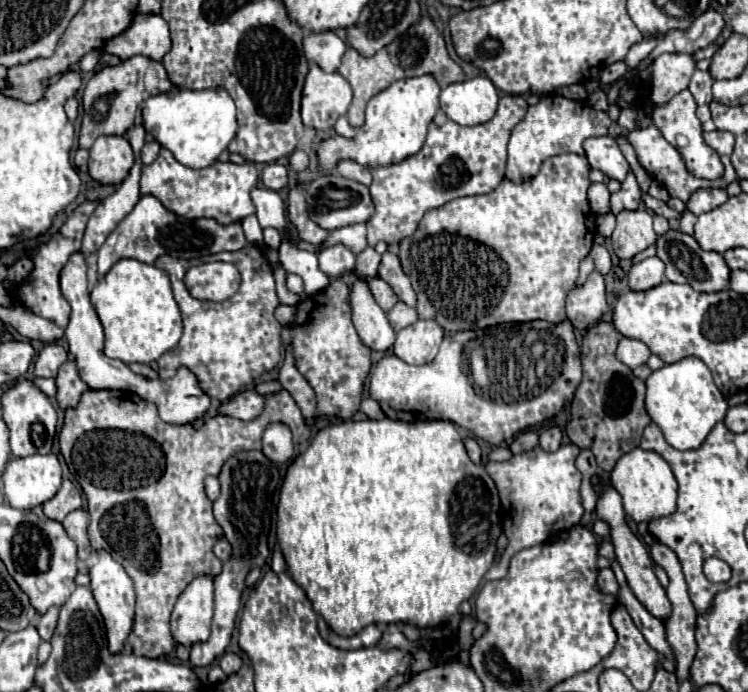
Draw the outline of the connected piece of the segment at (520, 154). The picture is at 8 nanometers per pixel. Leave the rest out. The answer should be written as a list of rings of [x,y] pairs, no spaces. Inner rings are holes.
[[[560,94],[544,96],[538,104],[530,106],[526,116],[520,124],[512,130],[510,142],[508,142],[508,166],[506,166],[506,178],[514,184],[520,184],[524,180],[530,180],[538,174],[540,164],[556,154],[564,152],[576,152],[584,154],[582,142],[590,136],[604,136],[610,126],[610,116],[602,110],[594,110],[588,102],[568,100]]]

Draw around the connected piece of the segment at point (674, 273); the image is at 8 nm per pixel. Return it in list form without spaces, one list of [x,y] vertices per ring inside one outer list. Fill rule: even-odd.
[[[670,230],[666,236],[658,238],[656,256],[666,264],[666,276],[670,282],[688,282],[696,292],[720,292],[730,284],[730,268],[722,254],[706,252],[698,246],[698,242],[682,232]]]

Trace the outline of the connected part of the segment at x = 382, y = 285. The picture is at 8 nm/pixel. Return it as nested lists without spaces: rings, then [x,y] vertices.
[[[374,278],[374,280],[368,282],[368,286],[370,286],[370,292],[372,292],[374,300],[378,302],[378,306],[380,306],[384,312],[388,312],[388,310],[398,302],[398,296],[392,292],[392,288],[390,288],[384,280]]]

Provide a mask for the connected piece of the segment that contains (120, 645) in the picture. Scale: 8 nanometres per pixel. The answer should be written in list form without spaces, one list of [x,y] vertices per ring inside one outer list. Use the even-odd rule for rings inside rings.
[[[98,552],[98,562],[92,564],[90,568],[90,578],[92,578],[92,592],[98,602],[98,608],[104,616],[104,626],[106,626],[106,636],[108,636],[108,648],[112,654],[118,654],[124,650],[126,638],[132,632],[134,626],[134,586],[124,568],[108,554],[108,552]]]

